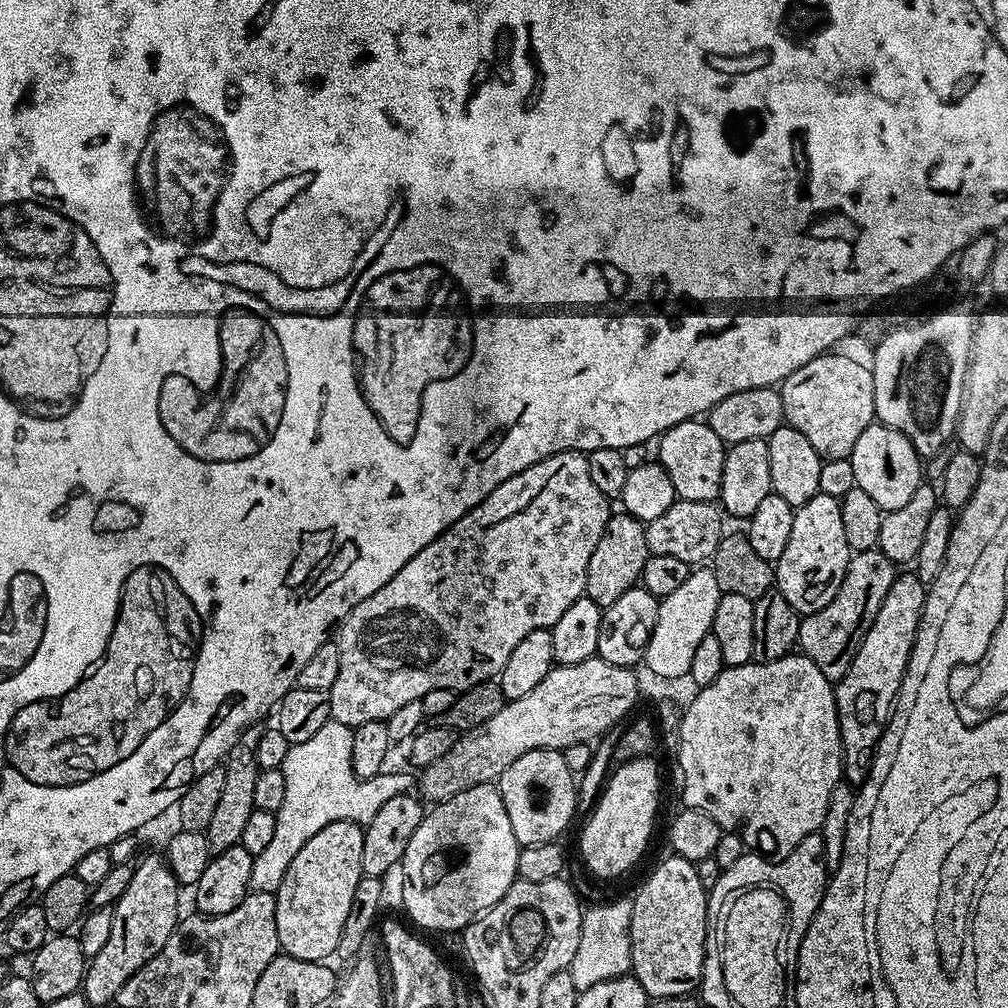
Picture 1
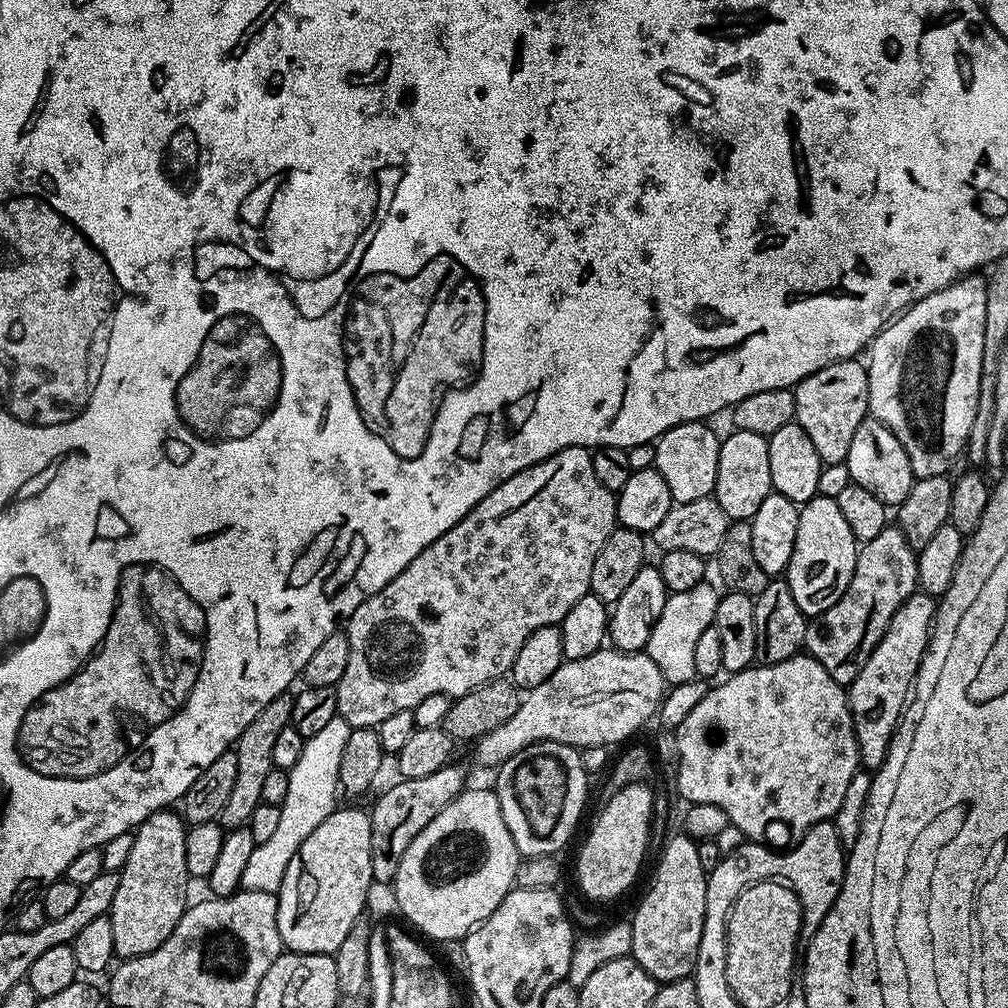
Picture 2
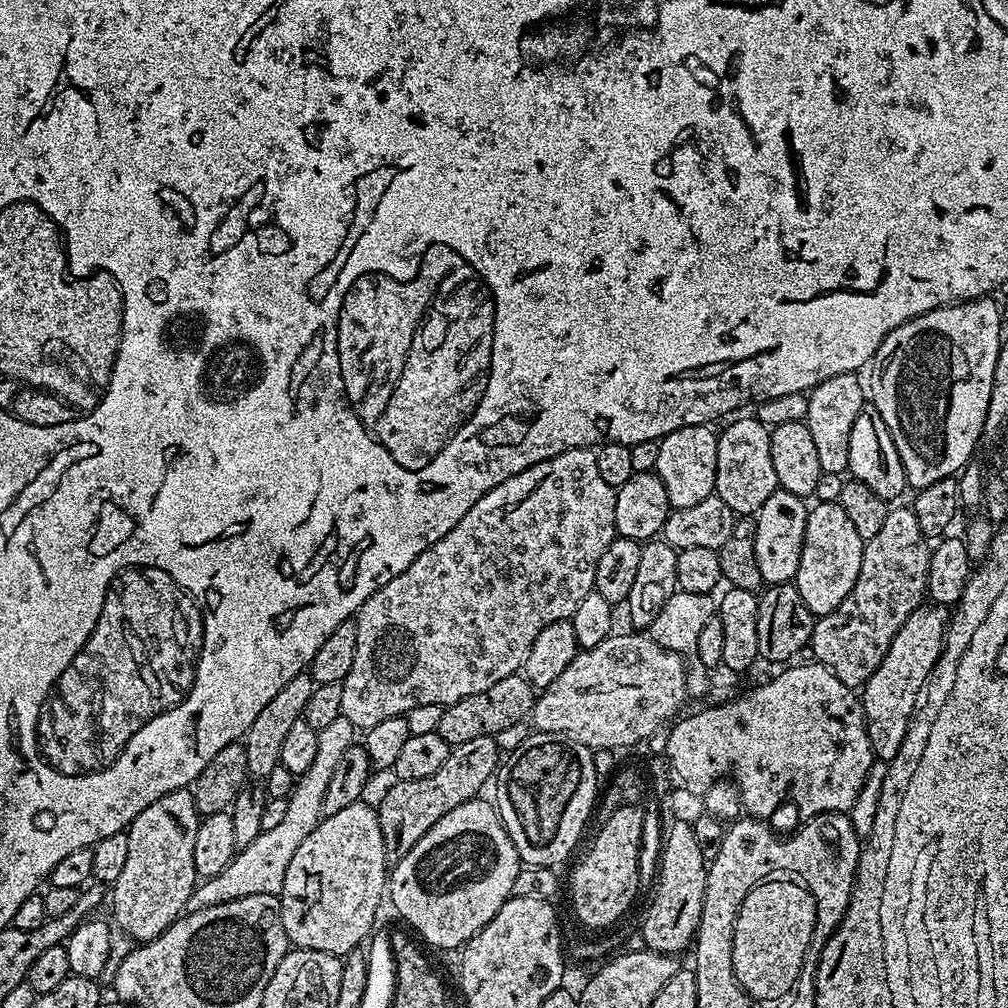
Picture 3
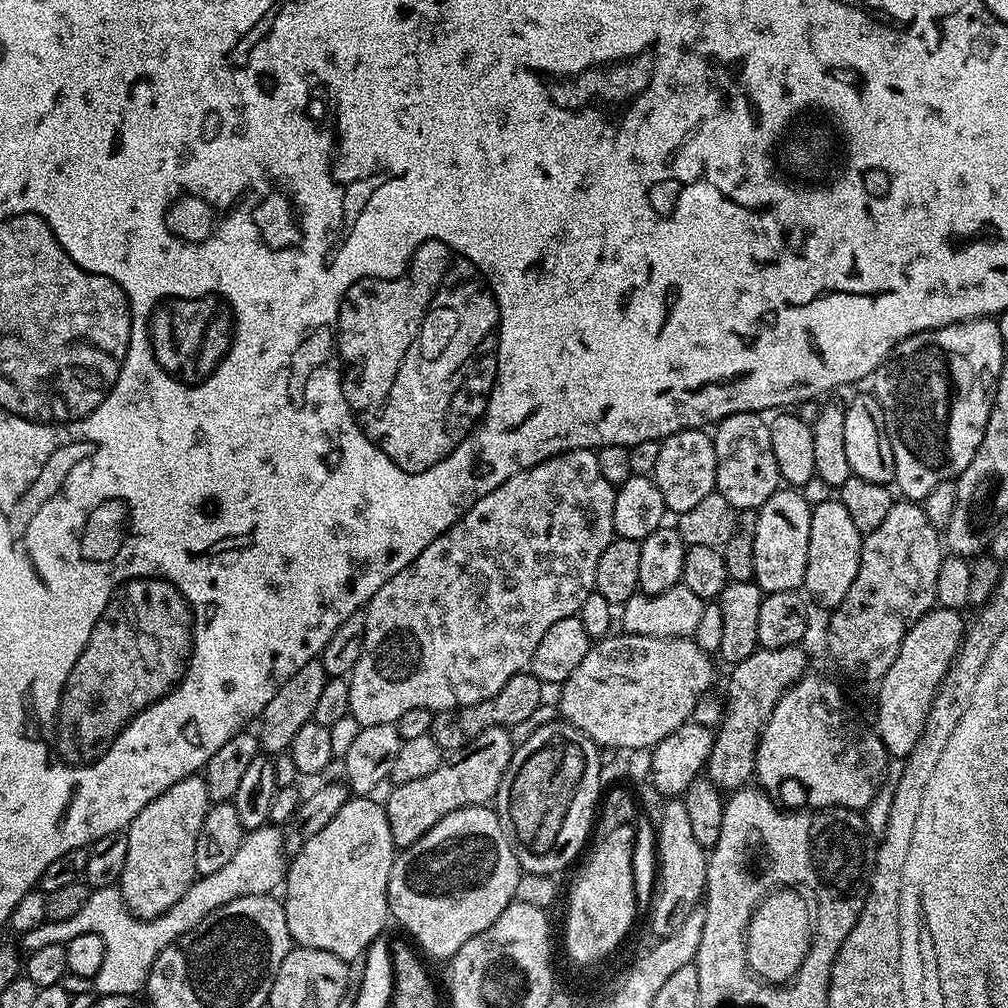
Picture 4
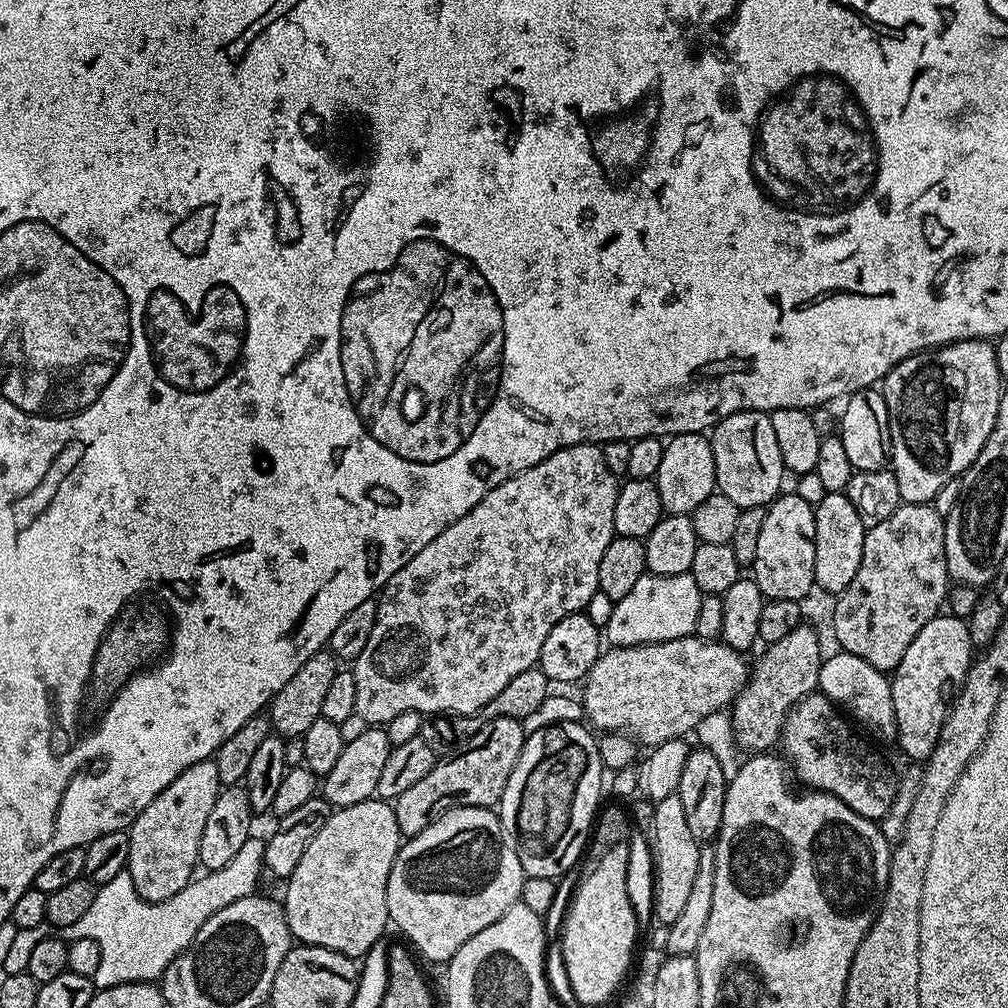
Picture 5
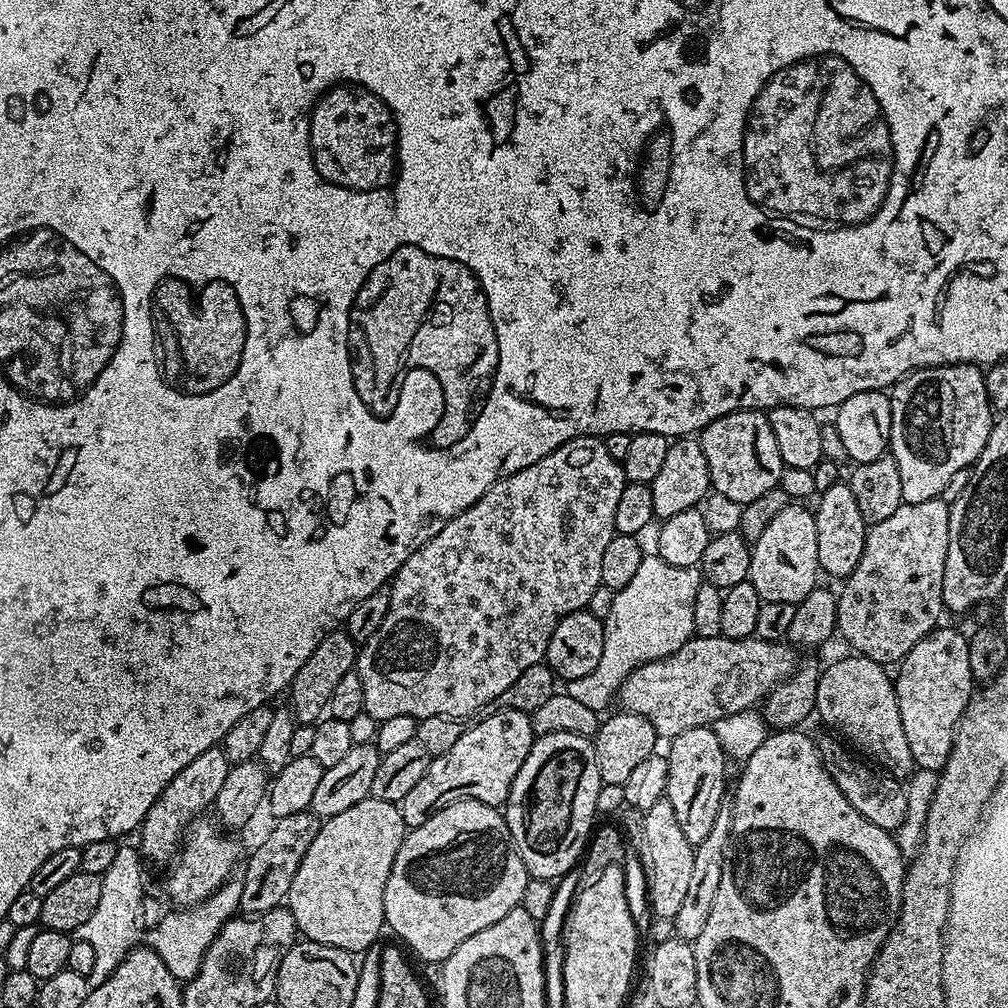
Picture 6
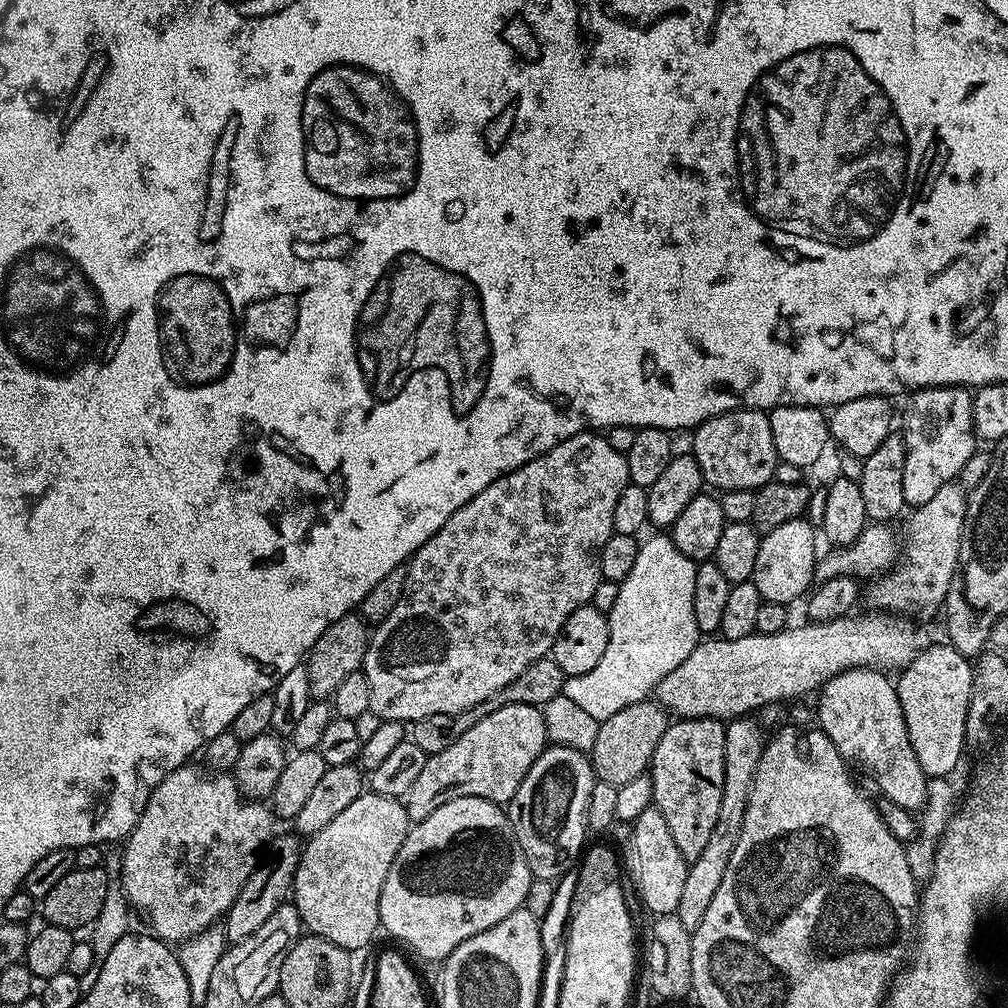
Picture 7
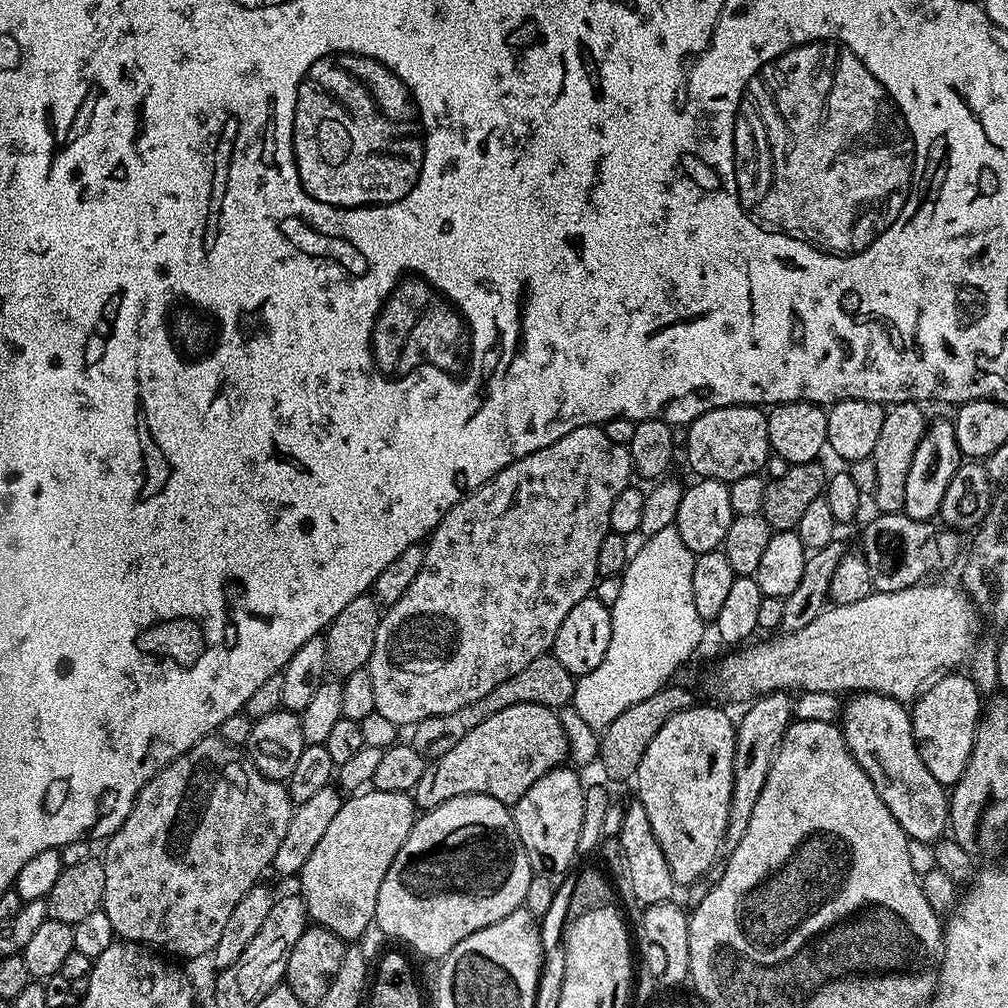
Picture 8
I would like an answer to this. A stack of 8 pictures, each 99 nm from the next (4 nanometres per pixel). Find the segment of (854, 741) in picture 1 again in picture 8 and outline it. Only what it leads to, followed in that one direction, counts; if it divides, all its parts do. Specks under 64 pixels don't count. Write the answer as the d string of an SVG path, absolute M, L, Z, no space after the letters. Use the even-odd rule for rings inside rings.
M944 674L933 679L910 708L918 754L922 754L926 770L930 770L930 774L934 774L934 778L945 786L956 784L958 778L962 778L962 770L966 770L982 711L982 697L971 676L956 675L960 674Z

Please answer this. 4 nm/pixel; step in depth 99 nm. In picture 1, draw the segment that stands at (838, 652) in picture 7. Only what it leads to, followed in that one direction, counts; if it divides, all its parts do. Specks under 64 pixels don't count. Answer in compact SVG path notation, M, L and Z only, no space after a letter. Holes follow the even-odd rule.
M599 658L577 664L554 666L550 670L550 674L546 674L546 678L542 678L542 682L538 682L538 686L534 686L534 690L530 690L530 694L505 702L502 710L498 710L498 714L494 714L494 718L482 722L482 726L474 726L467 732L457 735L454 746L450 746L450 750L446 750L446 754L442 754L442 758L438 758L438 762L430 762L430 766L426 766L419 773L419 795L425 801L448 800L454 794L467 788L499 781L506 766L512 765L517 758L522 758L522 754L530 754L530 750L542 750L543 748L563 750L575 744L599 741L605 733L620 724L619 720L635 706L636 700L640 699L641 694L638 690L636 673L631 668L614 666Z

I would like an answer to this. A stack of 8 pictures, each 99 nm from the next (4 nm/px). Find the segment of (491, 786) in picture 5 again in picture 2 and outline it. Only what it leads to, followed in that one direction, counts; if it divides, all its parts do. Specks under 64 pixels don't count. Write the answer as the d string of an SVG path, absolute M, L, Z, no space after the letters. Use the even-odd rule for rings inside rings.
M456 762L448 763L445 768L430 774L426 778L414 778L413 780L400 778L397 781L397 784L393 788L386 789L377 798L376 805L370 808L372 818L370 822L370 842L372 846L370 862L372 866L372 879L377 885L391 885L395 881L398 874L398 866L402 866L402 854L406 854L410 842L414 842L414 838L418 838L418 834L422 834L422 830L426 830L426 826L430 822L434 822L434 818L438 818L438 814L442 814L442 810L446 810L449 802L460 792L463 792L466 787L464 772L456 765Z

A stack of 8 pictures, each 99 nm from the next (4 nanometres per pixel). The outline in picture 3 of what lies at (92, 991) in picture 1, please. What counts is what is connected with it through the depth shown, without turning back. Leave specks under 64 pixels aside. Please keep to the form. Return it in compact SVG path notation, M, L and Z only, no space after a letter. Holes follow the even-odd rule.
M179 788L158 802L150 802L128 825L130 855L122 874L110 885L110 904L115 927L132 942L158 938L185 915L198 877L194 870L194 837L202 817L188 788Z

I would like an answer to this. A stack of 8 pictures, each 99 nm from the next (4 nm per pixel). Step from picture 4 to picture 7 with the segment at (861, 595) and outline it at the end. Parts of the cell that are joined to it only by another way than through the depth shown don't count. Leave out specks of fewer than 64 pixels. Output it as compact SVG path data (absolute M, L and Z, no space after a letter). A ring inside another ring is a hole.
M953 482L942 486L930 502L922 506L911 509L907 513L908 521L904 524L904 536L908 541L903 541L902 555L897 563L893 564L891 572L885 572L883 576L877 576L865 587L862 592L863 599L868 599L869 609L875 610L880 614L903 614L908 618L924 616L927 612L932 612L941 607L944 599L948 597L953 583L958 575L960 567L960 539L964 529L964 519L968 509L968 492L959 484Z

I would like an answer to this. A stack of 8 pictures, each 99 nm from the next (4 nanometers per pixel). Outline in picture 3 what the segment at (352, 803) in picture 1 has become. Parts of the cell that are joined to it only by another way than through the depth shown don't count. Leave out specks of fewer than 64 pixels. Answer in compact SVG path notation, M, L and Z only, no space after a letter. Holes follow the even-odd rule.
M340 715L330 722L330 726L318 731L318 754L306 774L295 781L292 794L288 797L286 818L274 830L261 832L250 846L239 849L236 857L222 870L222 874L207 877L197 883L188 899L188 912L197 912L222 902L230 902L234 898L246 898L250 894L270 894L279 896L282 882L286 882L286 866L290 866L290 858L298 851L298 846L306 842L308 835L320 825L322 819L322 798L326 798L326 786L330 786L330 777L334 774L334 765L340 761L342 754L354 742L354 729L346 717Z

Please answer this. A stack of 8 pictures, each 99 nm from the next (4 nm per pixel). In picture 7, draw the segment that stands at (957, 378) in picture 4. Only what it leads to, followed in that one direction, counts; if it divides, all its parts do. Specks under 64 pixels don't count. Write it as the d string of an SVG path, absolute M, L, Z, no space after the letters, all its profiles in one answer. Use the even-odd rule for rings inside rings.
M938 386L922 388L911 393L912 401L904 412L904 445L906 446L906 470L902 470L902 494L909 509L922 506L942 490L942 486L953 483L959 477L962 466L978 450L978 437L972 427L973 393L967 388Z

